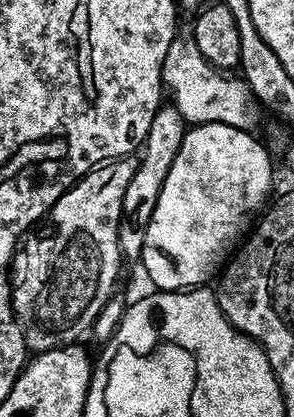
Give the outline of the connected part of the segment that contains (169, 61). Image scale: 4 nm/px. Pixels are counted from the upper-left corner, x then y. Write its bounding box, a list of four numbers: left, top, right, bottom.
[162,35,258,130]

